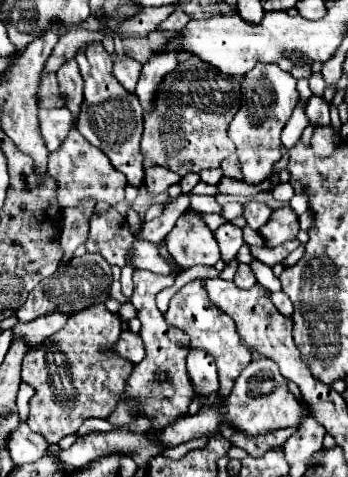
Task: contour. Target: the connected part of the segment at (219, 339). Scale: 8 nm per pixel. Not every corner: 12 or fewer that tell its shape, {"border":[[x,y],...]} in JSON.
{"border":[[188,283],[164,313],[214,357],[220,397],[250,363],[234,319]]}

